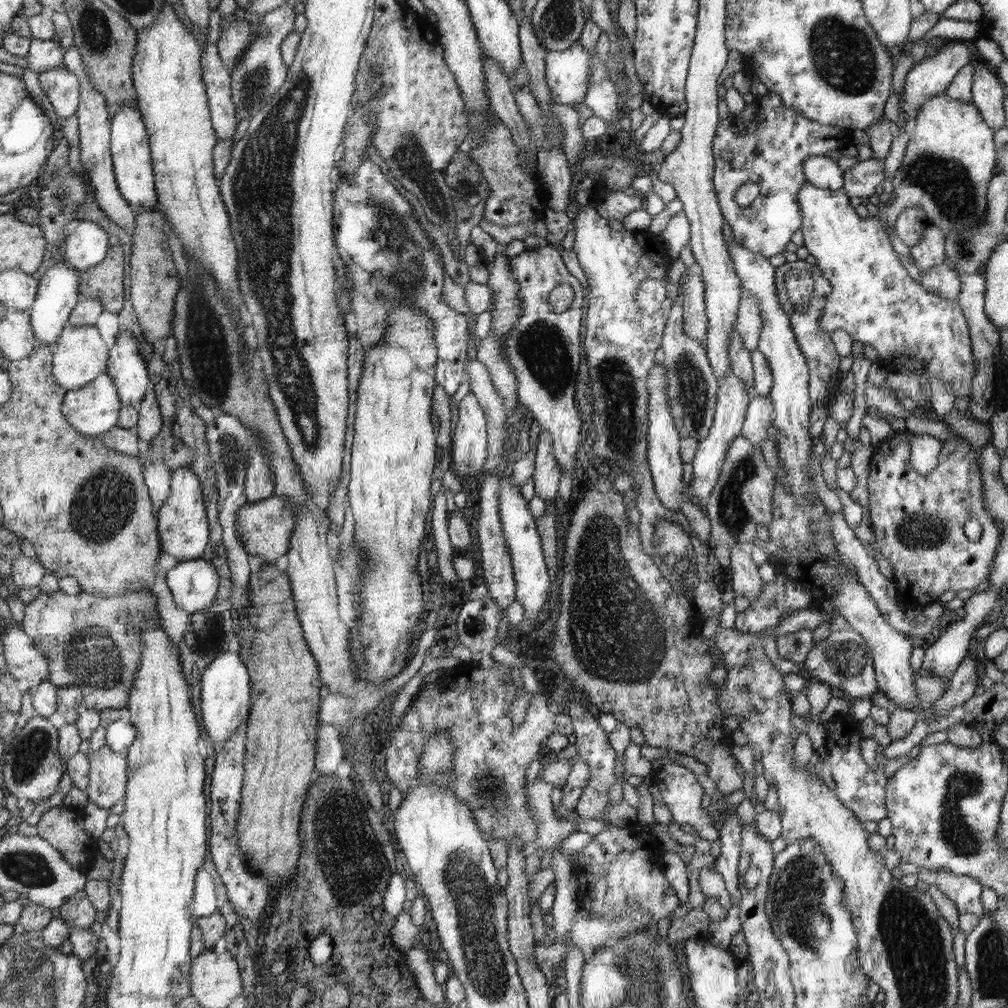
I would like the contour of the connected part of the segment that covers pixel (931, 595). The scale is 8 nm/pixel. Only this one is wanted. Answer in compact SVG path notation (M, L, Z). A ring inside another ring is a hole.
M898 433L895 436L888 437L887 440L881 442L878 446L873 446L873 455L869 466L870 470L867 484L869 490L870 520L872 521L877 536L876 547L881 550L881 553L885 557L888 557L888 560L894 569L892 587L896 588L898 591L897 602L902 602L910 608L925 609L927 611L928 604L938 600L939 596L946 592L946 590L954 590L956 593L960 590L975 590L981 582L984 582L989 578L989 568L990 564L992 564L992 559L994 558L997 546L999 545L1001 528L997 521L994 521L994 517L986 511L986 506L984 506L983 486L978 463L979 451L969 442L966 442L958 435L948 437L943 442L943 447L939 456L940 461L937 464L937 467L932 472L924 475L918 474L911 465L911 462L908 462L908 446L900 446L900 442L906 442L906 440L902 440L900 433ZM968 520L978 520L983 526L982 535L976 542L972 542L972 540L969 540L968 537L964 535L963 526Z

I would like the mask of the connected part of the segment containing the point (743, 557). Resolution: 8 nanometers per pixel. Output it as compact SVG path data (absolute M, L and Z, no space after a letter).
M734 545L730 553L730 580L736 596L742 594L753 601L765 588L757 564L752 561L750 550Z

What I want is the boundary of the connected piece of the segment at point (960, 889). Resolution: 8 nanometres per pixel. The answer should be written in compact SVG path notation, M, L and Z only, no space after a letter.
M919 867L917 877L926 884L937 886L955 902L960 914L967 913L974 919L986 911L980 901L982 885L969 876L958 876L944 870L928 870Z

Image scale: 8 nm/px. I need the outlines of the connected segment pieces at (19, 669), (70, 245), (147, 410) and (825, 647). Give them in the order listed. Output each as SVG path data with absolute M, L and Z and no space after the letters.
M14 625L2 638L7 673L13 674L17 680L26 680L28 688L34 690L50 676L50 659L36 647L35 639Z
M79 221L65 228L62 257L68 267L83 273L100 265L110 248L108 233L96 222Z
M150 384L147 393L138 405L137 435L139 440L155 440L161 431L163 418L154 387Z
M852 628L830 630L825 640L814 643L806 660L801 665L802 672L812 680L829 685L835 692L844 693L855 699L871 698L878 690L878 676L875 674L874 655L866 639Z

